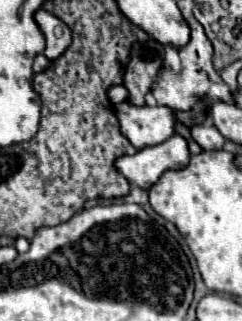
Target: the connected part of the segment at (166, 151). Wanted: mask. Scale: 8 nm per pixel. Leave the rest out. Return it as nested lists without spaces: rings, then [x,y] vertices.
[[[174,134],[162,144],[138,150],[132,156],[120,156],[114,166],[132,184],[150,190],[166,170],[186,168],[190,160],[188,144],[182,136]]]

